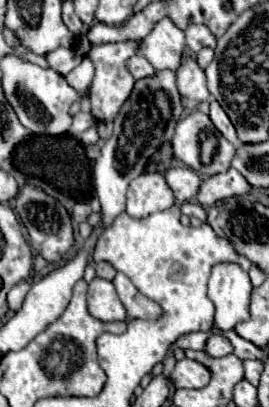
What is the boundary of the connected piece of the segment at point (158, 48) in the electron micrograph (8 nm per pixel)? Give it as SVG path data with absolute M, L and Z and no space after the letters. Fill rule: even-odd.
M162 17L150 31L148 37L140 41L140 55L144 55L154 69L176 71L184 53L186 41L184 31L172 23L170 17Z

